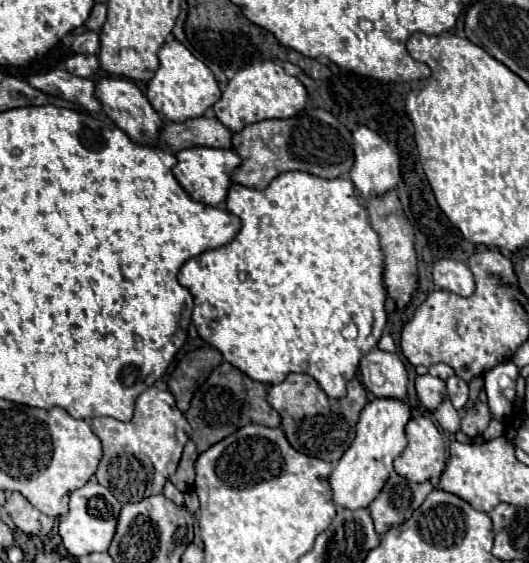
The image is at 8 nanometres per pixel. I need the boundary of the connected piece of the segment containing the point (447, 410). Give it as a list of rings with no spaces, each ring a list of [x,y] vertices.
[[[445,399],[440,407],[434,411],[434,417],[438,419],[438,423],[444,431],[456,433],[460,429],[460,413],[454,409],[449,399]]]

